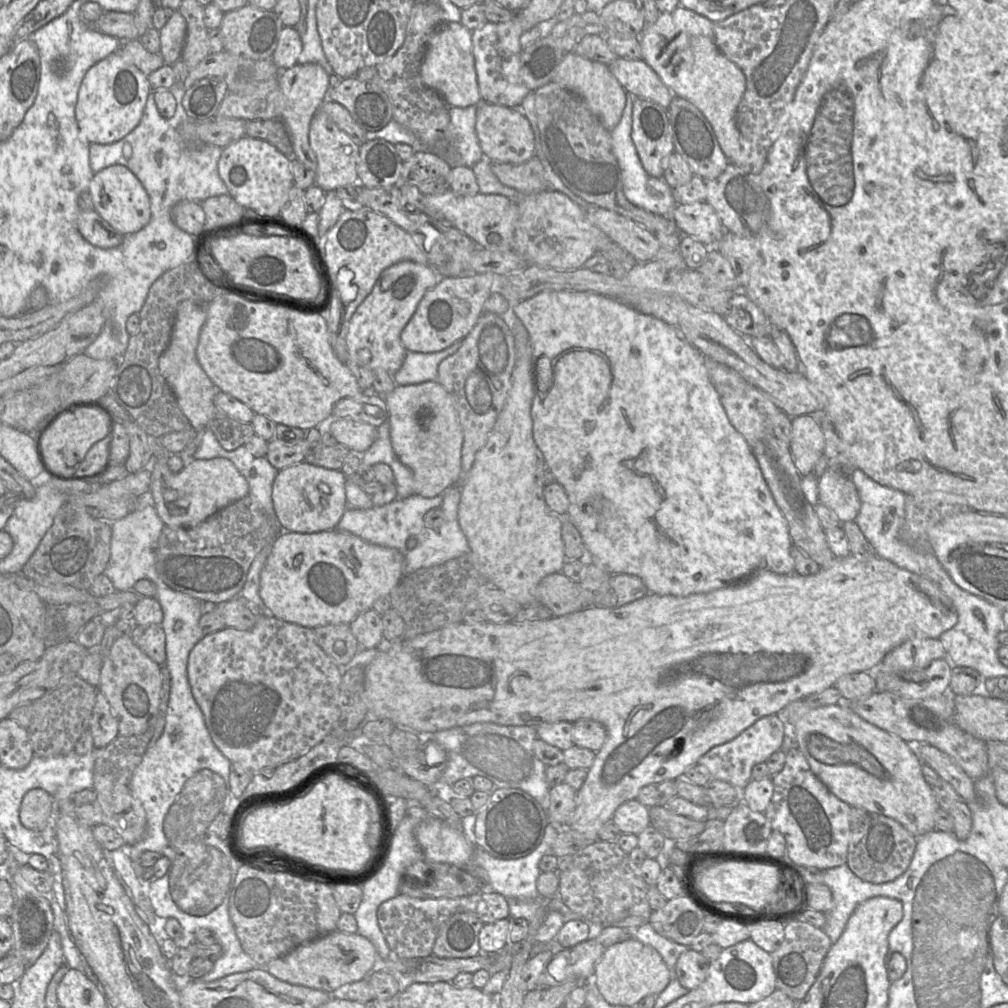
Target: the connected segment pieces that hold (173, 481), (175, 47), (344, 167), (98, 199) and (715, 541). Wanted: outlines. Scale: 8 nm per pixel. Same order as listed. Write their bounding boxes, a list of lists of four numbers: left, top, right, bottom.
[[151,458,249,527],[159,11,186,65],[309,110,360,192],[88,165,150,235],[513,291,794,597]]

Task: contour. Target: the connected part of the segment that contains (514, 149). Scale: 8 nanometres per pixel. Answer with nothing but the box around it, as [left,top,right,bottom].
[476,102,535,164]

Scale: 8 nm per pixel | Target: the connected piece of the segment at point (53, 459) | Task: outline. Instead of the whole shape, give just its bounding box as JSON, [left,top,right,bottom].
[36,408,112,478]

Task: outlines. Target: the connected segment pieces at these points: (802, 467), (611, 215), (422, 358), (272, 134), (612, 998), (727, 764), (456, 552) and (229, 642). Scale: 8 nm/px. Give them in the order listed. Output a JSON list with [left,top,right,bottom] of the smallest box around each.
[[790,416,825,476],[585,205,660,260],[393,340,463,385],[246,119,293,157],[592,938,670,1006],[698,714,784,790],[336,484,469,575],[187,615,343,773]]

